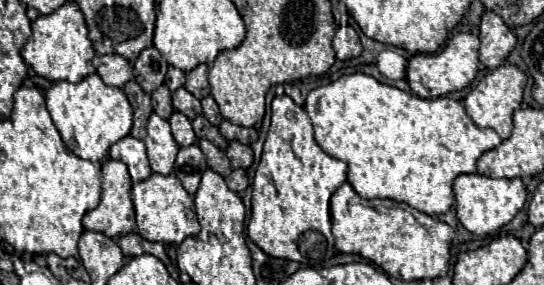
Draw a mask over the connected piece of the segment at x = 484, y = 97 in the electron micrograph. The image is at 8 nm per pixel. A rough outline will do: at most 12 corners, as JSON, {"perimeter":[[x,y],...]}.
{"perimeter":[[504,63],[464,99],[478,127],[502,139],[522,103],[526,75]]}

